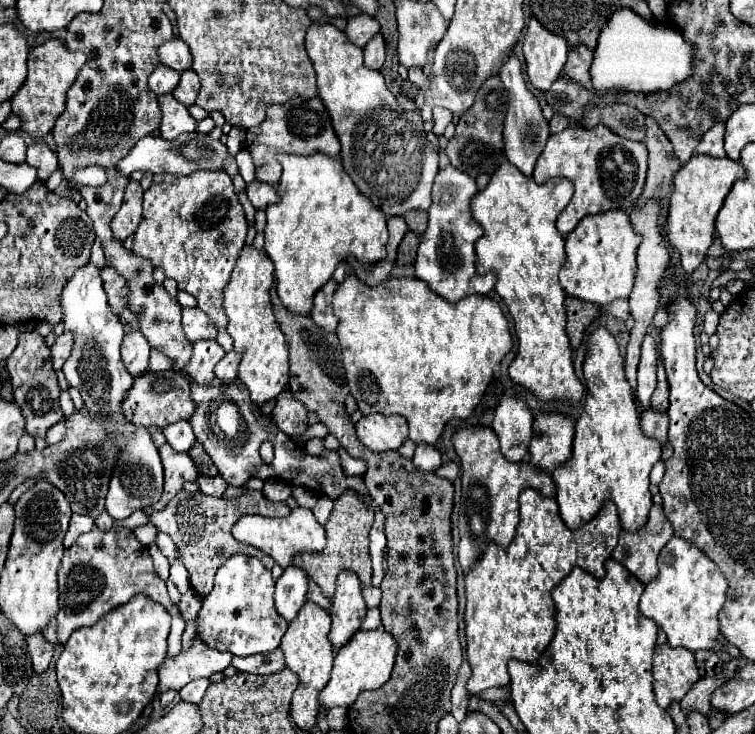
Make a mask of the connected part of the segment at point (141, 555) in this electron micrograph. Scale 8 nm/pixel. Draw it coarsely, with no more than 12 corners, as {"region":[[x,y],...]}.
{"region":[[130,529],[90,533],[58,571],[58,643],[144,593],[186,619]]}

